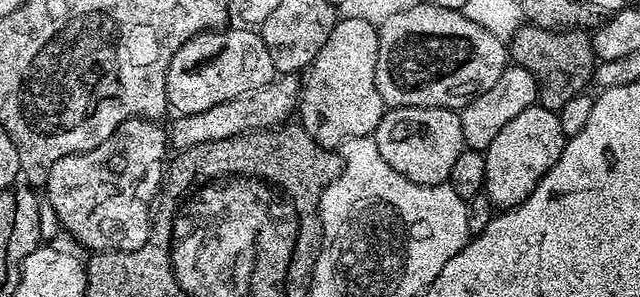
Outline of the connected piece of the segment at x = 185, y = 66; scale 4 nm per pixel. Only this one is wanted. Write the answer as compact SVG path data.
M254 28L230 29L192 36L176 52L166 73L166 101L171 111L178 110L174 112L179 115L208 112L216 104L236 100L274 81L272 56L268 56L261 33Z

